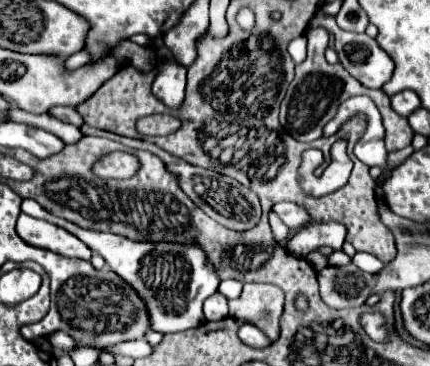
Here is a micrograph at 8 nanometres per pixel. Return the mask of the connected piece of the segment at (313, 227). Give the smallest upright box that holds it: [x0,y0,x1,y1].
[287,221,347,257]

